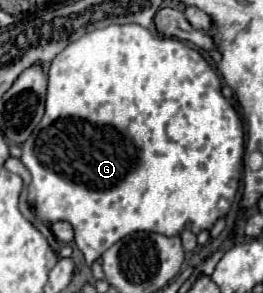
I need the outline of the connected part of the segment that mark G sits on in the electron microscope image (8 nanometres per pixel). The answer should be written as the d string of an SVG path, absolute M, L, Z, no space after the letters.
M127 23L127 25L109 25L105 29L85 33L77 41L69 43L51 61L51 69L47 73L45 115L39 127L35 129L35 133L31 133L31 137L21 145L21 149L23 149L21 161L31 173L31 185L27 187L27 191L29 191L29 199L35 203L35 215L47 223L69 221L75 229L75 243L83 251L87 263L91 265L113 243L121 241L123 237L135 231L155 231L171 237L171 235L181 235L185 229L191 229L193 233L199 233L201 229L211 229L219 217L227 215L227 211L235 201L239 181L241 181L241 171L243 171L245 135L243 135L243 125L237 111L221 95L221 81L215 69L209 67L209 63L203 59L203 55L197 49L189 47L181 39L161 37L141 25Z

